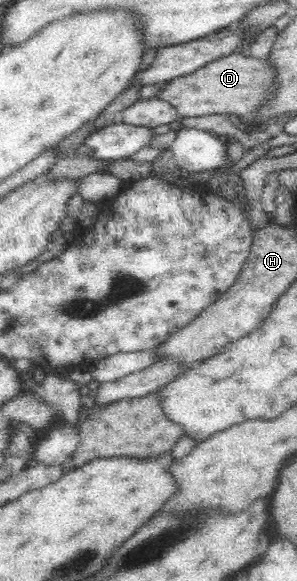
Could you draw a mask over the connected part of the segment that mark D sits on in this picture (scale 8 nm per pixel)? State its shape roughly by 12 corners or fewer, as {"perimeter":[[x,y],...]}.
{"perimeter":[[233,53],[166,82],[179,118],[256,114],[268,61]]}

